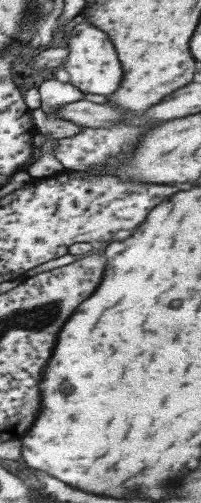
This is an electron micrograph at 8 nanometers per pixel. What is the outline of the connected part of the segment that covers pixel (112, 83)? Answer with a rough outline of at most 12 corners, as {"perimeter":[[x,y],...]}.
{"perimeter":[[80,21],[64,67],[84,95],[110,97],[122,69],[102,31]]}

